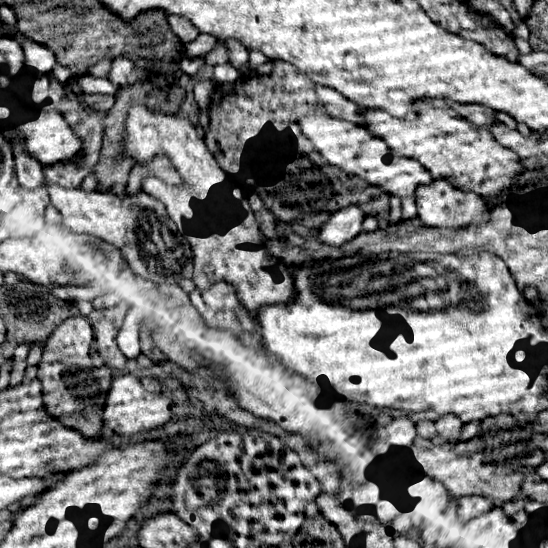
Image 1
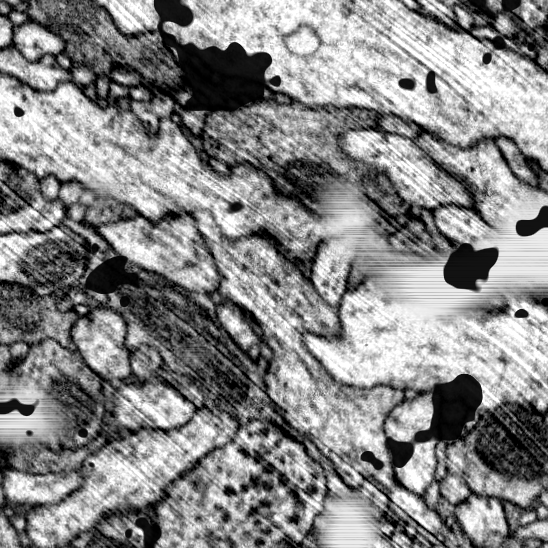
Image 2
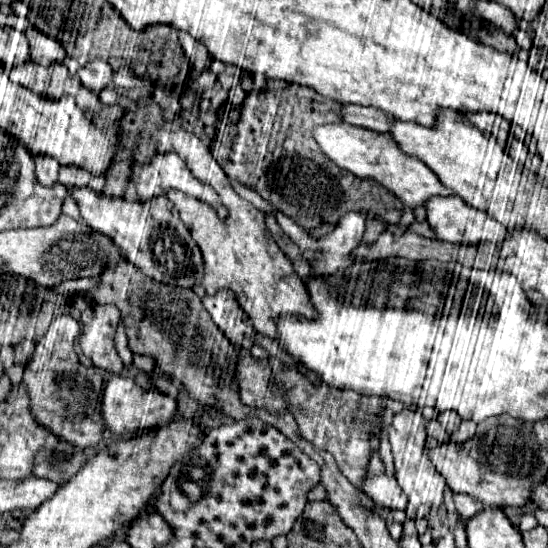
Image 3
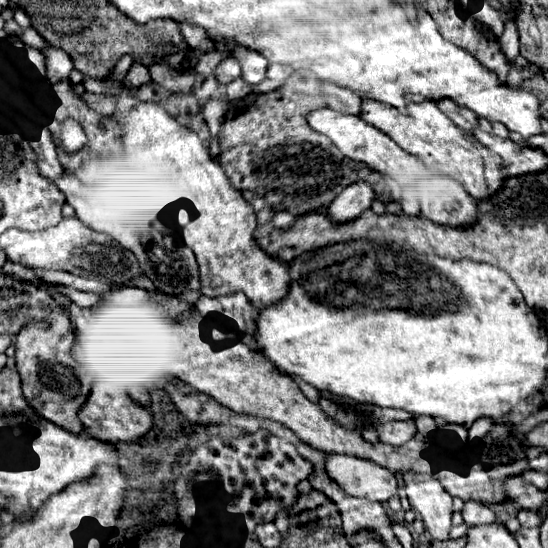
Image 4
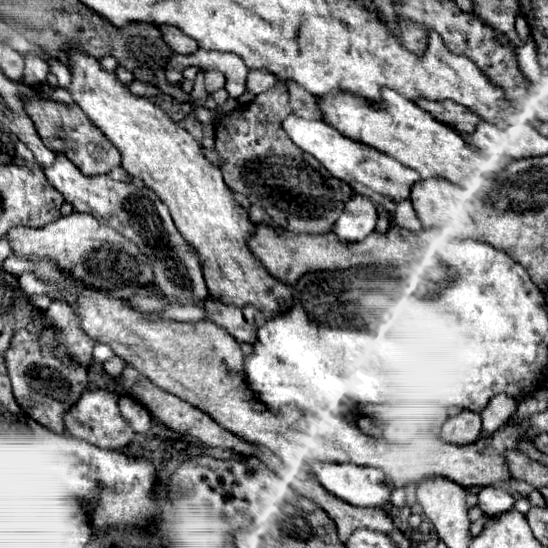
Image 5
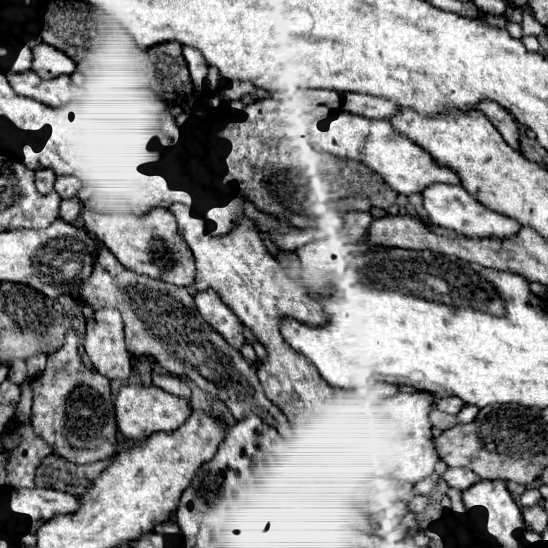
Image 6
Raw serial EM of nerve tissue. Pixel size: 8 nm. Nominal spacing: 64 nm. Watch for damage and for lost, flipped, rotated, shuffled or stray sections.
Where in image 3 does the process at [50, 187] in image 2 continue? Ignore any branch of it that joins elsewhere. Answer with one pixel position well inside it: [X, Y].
[47, 169]

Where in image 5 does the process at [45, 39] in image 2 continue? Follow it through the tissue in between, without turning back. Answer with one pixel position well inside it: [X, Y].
[37, 69]

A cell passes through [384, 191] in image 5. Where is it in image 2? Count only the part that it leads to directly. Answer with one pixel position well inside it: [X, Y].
[418, 181]

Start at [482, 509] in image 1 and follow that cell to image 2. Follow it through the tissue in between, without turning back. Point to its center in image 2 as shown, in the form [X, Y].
[454, 489]

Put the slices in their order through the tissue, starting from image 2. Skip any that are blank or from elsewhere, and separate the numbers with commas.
2, 6, 3, 1, 4, 5

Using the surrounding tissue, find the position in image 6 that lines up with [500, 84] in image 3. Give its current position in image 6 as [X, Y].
[492, 64]

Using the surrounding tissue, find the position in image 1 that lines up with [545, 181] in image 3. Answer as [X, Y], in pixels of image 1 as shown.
[537, 170]

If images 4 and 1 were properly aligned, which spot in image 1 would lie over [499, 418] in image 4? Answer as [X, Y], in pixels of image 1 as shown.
[497, 409]

